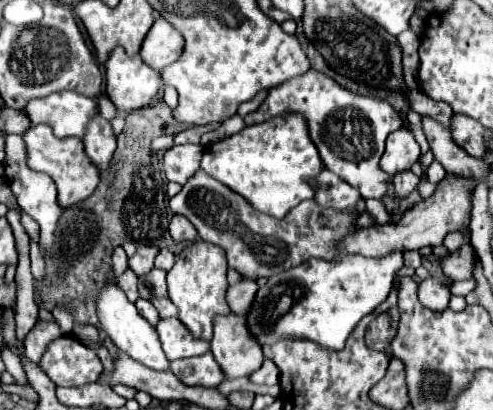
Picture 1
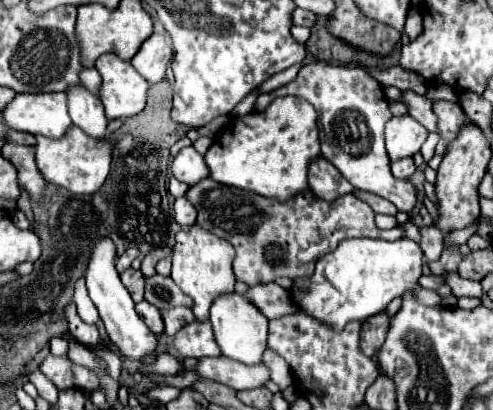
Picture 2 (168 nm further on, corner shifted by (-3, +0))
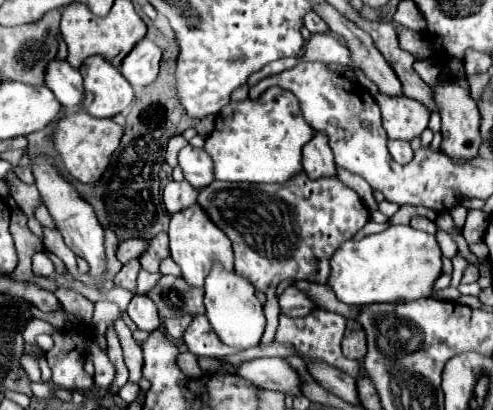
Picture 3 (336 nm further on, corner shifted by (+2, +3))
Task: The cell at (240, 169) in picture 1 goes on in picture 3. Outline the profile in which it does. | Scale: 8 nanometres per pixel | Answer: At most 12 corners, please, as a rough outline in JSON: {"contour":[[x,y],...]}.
{"contour":[[269,88],[205,138],[215,178],[283,184],[313,128]]}

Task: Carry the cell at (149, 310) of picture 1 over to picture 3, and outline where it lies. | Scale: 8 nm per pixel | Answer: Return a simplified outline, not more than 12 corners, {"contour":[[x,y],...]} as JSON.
{"contour":[[135,294],[127,314],[139,330],[161,326],[149,296]]}

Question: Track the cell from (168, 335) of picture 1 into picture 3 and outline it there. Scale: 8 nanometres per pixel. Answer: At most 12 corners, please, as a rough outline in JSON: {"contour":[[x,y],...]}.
{"contour":[[195,316],[183,342],[195,356],[239,352],[219,340],[207,316]]}

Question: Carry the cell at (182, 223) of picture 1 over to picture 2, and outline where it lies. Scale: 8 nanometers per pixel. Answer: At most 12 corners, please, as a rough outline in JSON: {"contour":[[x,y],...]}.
{"contour":[[186,197],[176,199],[174,215],[182,227],[196,223],[196,211]]}

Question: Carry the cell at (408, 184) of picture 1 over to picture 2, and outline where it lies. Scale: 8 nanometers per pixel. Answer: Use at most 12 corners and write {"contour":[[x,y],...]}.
{"contour":[[412,159],[392,163],[396,179],[410,179],[416,171]]}

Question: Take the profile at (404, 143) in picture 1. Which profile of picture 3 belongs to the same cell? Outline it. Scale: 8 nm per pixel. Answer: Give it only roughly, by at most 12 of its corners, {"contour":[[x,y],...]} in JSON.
{"contour":[[375,94],[389,138],[411,140],[431,110],[409,96]]}

